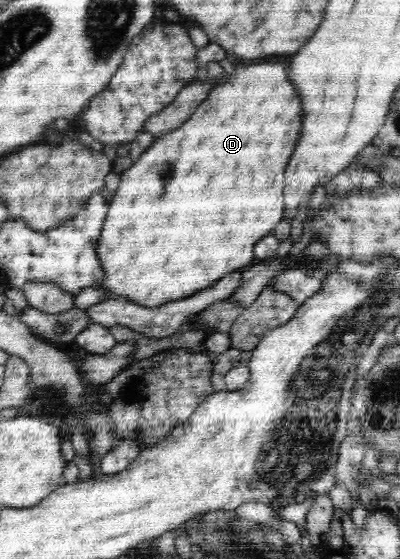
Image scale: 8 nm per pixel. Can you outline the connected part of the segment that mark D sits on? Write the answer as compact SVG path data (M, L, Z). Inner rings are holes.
M255 62L249 66L239 66L233 74L227 76L231 82L217 84L211 94L199 104L197 112L191 115L179 128L156 138L149 149L132 166L120 174L120 182L113 200L107 212L107 218L103 222L99 242L97 242L97 256L103 267L104 280L99 284L101 289L106 290L106 298L124 298L135 304L150 309L157 308L162 304L181 300L201 292L216 280L223 278L238 268L249 266L254 259L254 246L263 236L273 232L274 227L281 222L284 216L283 186L285 186L285 170L295 150L295 144L301 134L303 126L303 104L295 90L295 86L287 78L288 66L283 62Z

